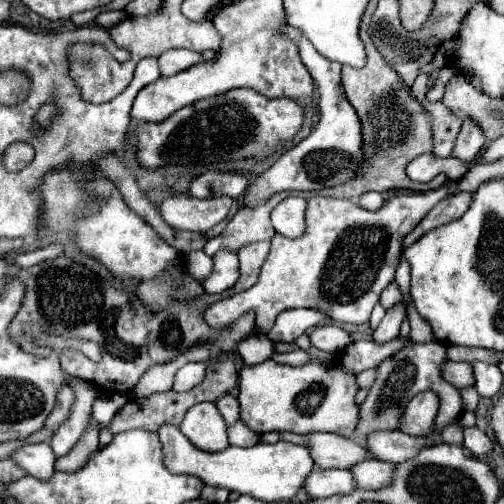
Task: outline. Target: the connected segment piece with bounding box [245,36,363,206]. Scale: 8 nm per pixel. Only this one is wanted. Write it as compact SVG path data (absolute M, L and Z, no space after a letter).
M301 36L297 44L301 60L319 88L319 126L305 140L301 140L283 156L279 156L279 160L269 170L257 176L257 180L245 190L247 206L259 206L267 202L273 194L283 190L323 190L329 186L337 186L353 178L357 168L361 166L361 122L353 106L345 98L341 86L341 64L321 56L305 36Z

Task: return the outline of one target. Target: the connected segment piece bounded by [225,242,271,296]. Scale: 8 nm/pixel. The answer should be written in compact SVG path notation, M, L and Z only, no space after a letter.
M255 242L255 244L243 246L239 250L239 254L241 254L241 278L237 280L237 284L231 290L225 292L225 296L233 296L241 290L247 290L257 282L261 266L269 254L269 248L271 248L269 242Z

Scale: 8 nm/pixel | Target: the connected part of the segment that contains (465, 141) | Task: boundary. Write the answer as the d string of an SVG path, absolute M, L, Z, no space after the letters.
M467 118L467 120L463 120L463 128L461 128L459 136L457 136L453 156L463 160L463 162L469 162L479 152L479 148L483 144L485 144L483 130L479 128L479 124L475 124L475 120Z

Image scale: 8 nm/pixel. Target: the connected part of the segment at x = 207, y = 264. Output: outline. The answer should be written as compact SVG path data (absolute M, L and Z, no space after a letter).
M203 250L185 254L185 264L187 264L187 272L197 282L203 282L203 278L207 278L211 274L211 268L213 268L213 260Z

